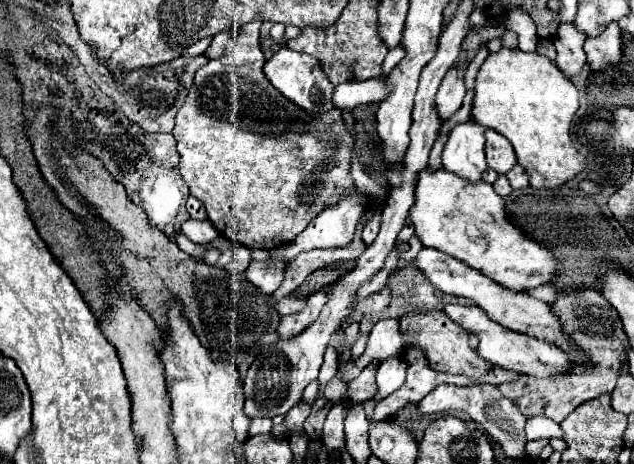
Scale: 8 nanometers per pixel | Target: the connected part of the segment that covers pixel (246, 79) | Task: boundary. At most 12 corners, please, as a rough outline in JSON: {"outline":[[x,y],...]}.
{"outline":[[263,20],[173,136],[219,234],[291,244],[355,192],[341,110],[267,84]]}

